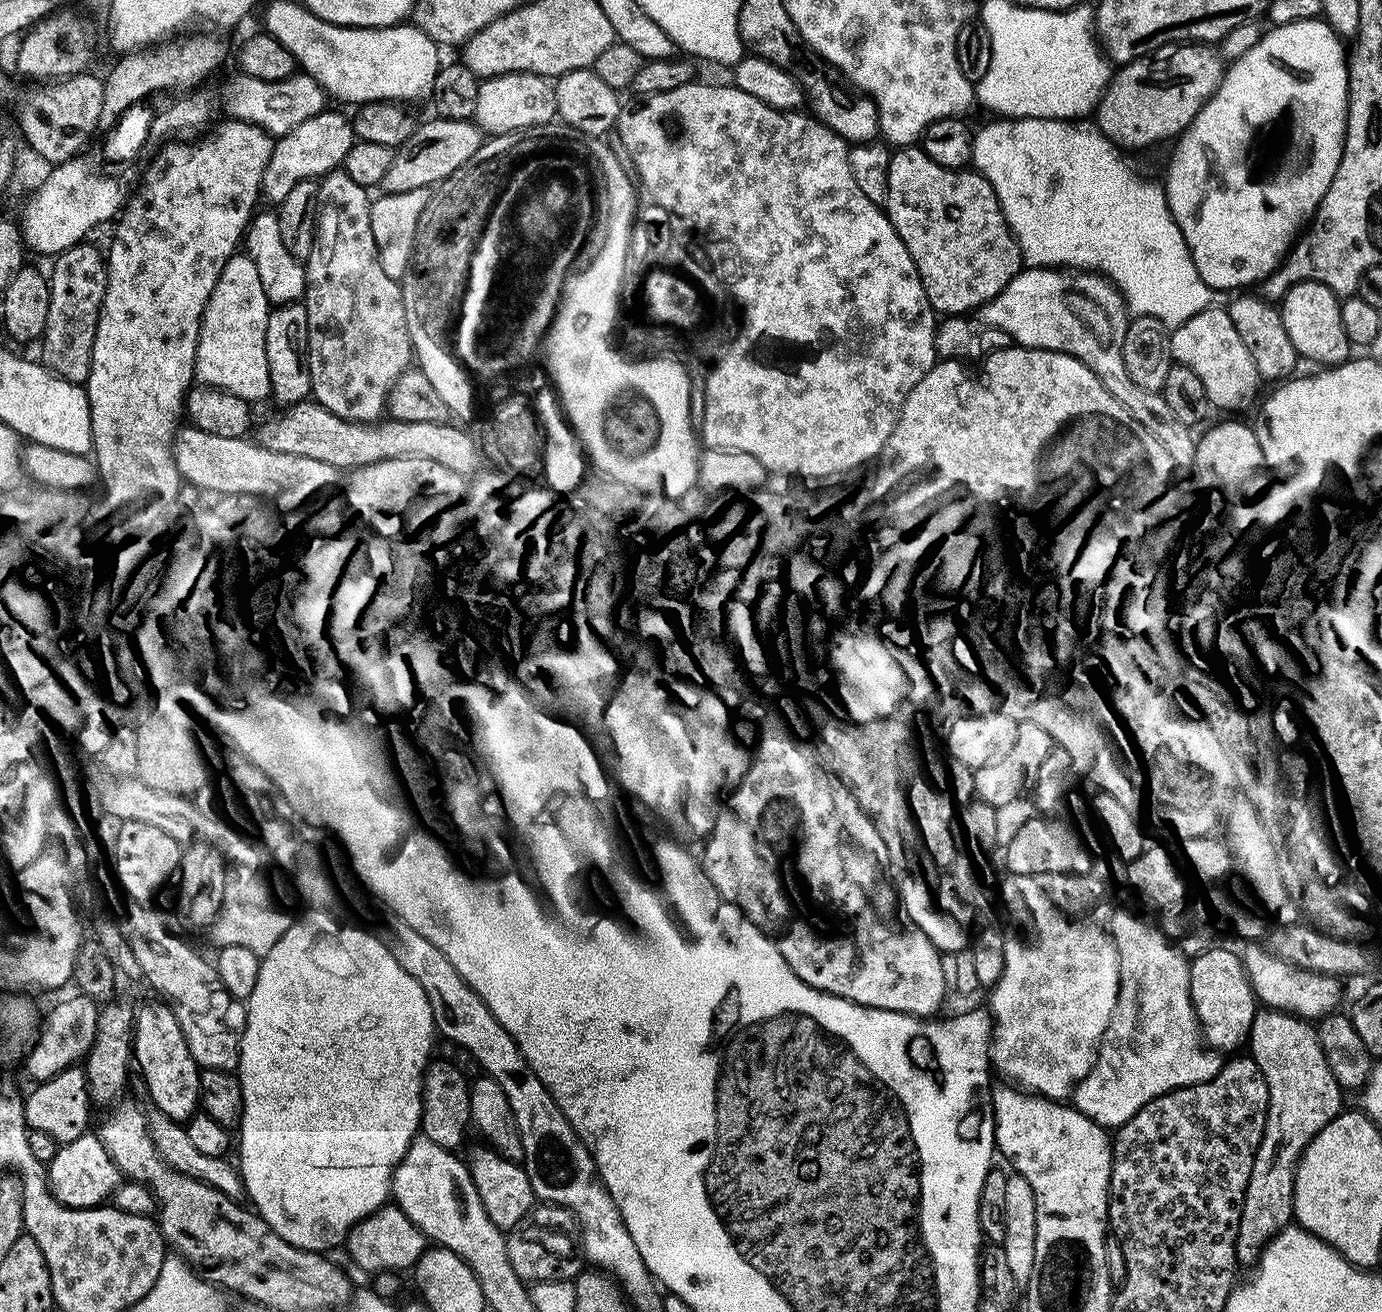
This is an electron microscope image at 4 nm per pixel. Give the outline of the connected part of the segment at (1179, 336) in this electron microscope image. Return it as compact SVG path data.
M1223 307L1203 308L1185 324L1175 325L1171 329L1168 345L1175 363L1198 374L1202 390L1206 390L1206 398L1213 409L1236 408L1255 394L1258 377L1254 358L1250 358L1246 342L1242 342L1238 330L1234 330L1234 322L1230 322L1230 314Z

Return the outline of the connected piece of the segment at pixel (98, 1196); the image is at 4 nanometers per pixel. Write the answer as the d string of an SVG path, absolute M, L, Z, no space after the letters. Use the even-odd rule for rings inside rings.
M85 1134L82 1138L74 1138L74 1142L61 1144L55 1149L56 1153L49 1161L46 1173L49 1179L49 1188L52 1195L67 1208L95 1208L103 1205L120 1188L122 1175L116 1164L112 1161L111 1154L105 1148L99 1135Z

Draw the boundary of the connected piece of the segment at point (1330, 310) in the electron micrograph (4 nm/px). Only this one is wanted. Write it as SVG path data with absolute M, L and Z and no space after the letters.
M1302 282L1284 295L1279 305L1282 322L1286 326L1286 334L1290 334L1290 342L1294 342L1297 357L1313 360L1316 366L1335 366L1343 364L1350 356L1350 345L1346 338L1346 330L1342 330L1341 301L1335 292L1318 282Z

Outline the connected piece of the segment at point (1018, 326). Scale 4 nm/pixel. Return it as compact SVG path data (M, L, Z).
M1025 267L1013 278L989 304L981 304L978 309L980 324L995 328L997 333L1009 336L1021 348L1049 348L1055 352L1065 352L1077 356L1089 370L1097 376L1126 406L1128 413L1141 424L1158 443L1178 470L1195 469L1196 441L1193 429L1174 418L1174 410L1166 406L1159 392L1142 390L1130 382L1126 366L1122 362L1122 342L1130 313L1124 297L1116 291L1115 285L1099 273L1065 272L1055 268Z

